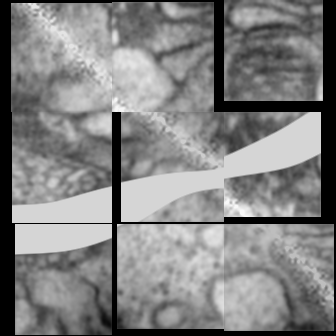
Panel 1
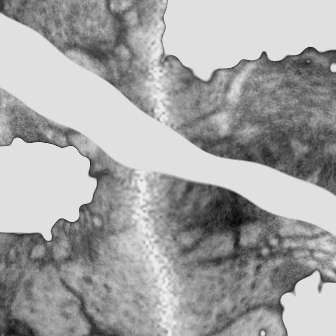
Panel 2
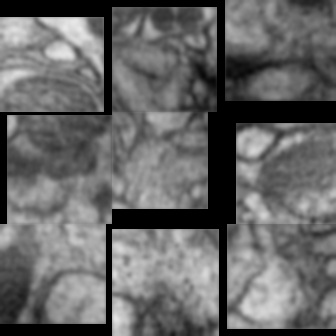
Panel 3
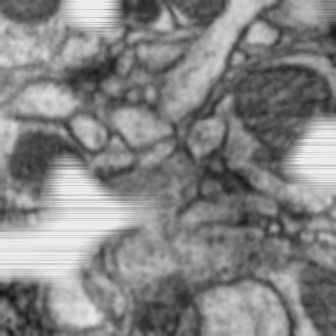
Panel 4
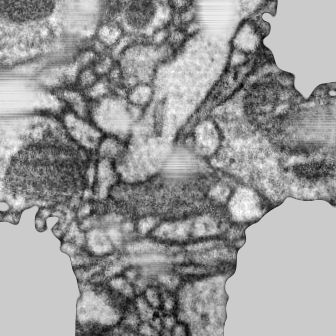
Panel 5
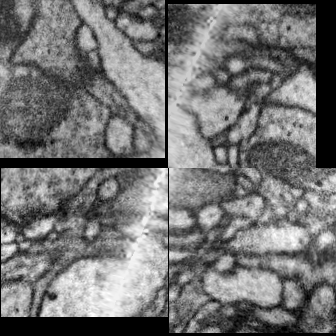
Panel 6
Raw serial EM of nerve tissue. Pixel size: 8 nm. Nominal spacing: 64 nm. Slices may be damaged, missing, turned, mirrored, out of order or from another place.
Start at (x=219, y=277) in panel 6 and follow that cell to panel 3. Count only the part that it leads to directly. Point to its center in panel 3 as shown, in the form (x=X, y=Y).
(x=278, y=295)

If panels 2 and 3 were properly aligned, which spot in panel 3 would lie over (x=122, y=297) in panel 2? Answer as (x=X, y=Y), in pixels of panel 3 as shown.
(x=202, y=283)

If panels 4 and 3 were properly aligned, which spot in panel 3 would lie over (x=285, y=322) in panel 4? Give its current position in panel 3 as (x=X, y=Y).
(x=45, y=312)

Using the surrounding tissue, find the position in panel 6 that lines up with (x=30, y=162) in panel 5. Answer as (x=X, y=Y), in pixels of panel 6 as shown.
(x=288, y=153)

